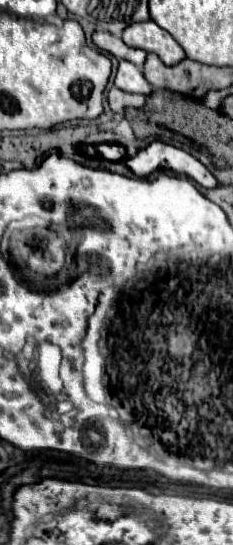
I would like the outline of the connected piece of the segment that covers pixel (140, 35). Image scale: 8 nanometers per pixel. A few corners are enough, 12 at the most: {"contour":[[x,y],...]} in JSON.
{"contour":[[154,21],[130,25],[122,41],[156,53],[164,65],[186,57]]}

